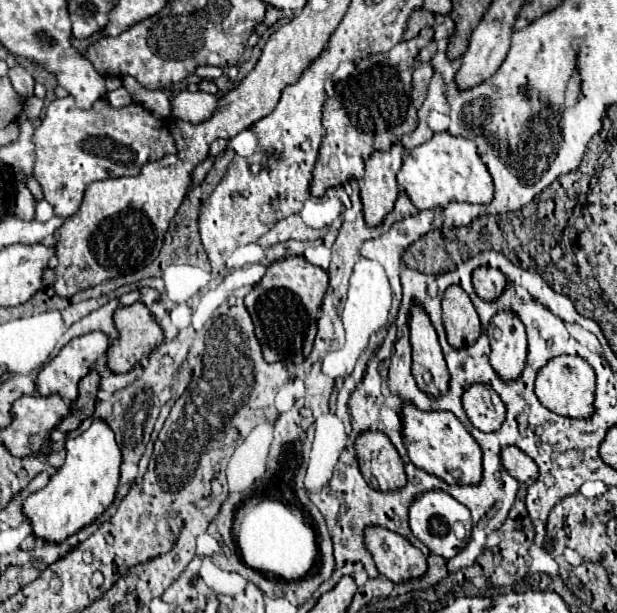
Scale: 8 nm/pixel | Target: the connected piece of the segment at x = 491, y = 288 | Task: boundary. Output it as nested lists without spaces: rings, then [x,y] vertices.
[[[478,268],[472,274],[472,284],[476,294],[486,300],[486,302],[494,302],[506,288],[506,276],[496,270],[496,268]]]

